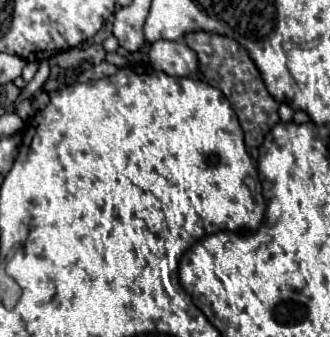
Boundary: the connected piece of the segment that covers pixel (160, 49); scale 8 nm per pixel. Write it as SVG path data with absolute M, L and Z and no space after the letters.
M158 40L150 46L148 52L150 66L154 70L162 70L168 76L190 76L192 72L198 70L196 64L196 54L182 42L172 42L172 40Z

